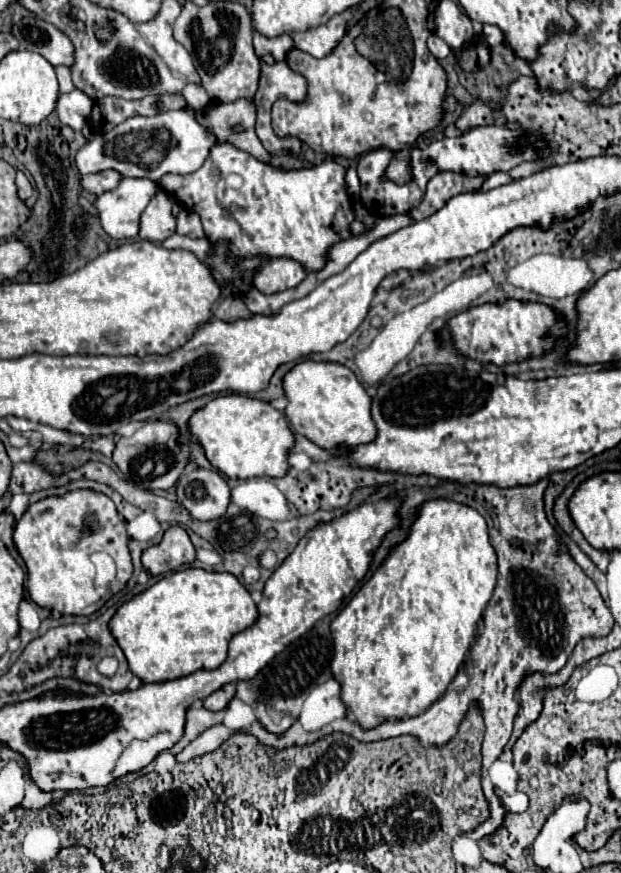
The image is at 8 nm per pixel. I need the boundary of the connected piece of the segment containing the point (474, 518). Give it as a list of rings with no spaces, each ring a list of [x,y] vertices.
[[[444,498],[426,500],[420,506],[416,518],[412,520],[412,526],[408,530],[408,538],[390,550],[388,558],[376,568],[376,572],[370,576],[370,580],[366,580],[360,586],[360,590],[336,614],[336,618],[330,624],[330,632],[334,638],[334,658],[330,664],[332,676],[342,684],[342,700],[344,700],[348,712],[358,720],[358,724],[362,728],[374,728],[384,720],[400,720],[404,716],[418,716],[424,710],[428,710],[446,692],[446,688],[450,686],[450,682],[456,676],[456,670],[460,668],[460,664],[464,662],[464,658],[468,654],[470,642],[474,640],[476,622],[482,618],[484,608],[486,608],[488,600],[492,598],[494,586],[496,586],[496,552],[488,540],[488,528],[486,528],[484,518],[474,508],[460,504],[460,502],[454,502],[454,500],[444,500]]]

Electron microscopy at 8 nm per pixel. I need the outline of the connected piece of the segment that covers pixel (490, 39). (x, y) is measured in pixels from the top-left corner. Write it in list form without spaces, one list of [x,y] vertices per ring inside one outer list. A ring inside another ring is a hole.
[[[486,24],[486,26],[484,26],[484,36],[486,36],[486,42],[488,42],[492,48],[504,44],[504,32],[502,32],[498,26],[494,26],[494,24]]]

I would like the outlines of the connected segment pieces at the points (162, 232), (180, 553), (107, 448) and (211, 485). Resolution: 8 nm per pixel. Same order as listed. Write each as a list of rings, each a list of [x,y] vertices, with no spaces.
[[[158,192],[140,214],[138,236],[142,240],[162,242],[174,232],[176,232],[176,218],[172,216],[172,198],[166,192]]]
[[[170,526],[162,540],[142,552],[142,564],[144,568],[154,574],[166,574],[182,564],[192,564],[196,560],[196,550],[190,542],[190,536],[180,526]]]
[[[100,437],[94,442],[85,440],[80,448],[88,450],[93,449],[94,451],[98,451],[107,457],[111,457],[115,448],[115,441],[110,437]]]
[[[192,470],[176,482],[178,502],[196,520],[216,520],[226,514],[230,486],[216,470]]]

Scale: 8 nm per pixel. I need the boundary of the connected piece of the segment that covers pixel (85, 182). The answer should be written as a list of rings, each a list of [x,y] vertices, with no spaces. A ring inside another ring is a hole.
[[[104,170],[104,172],[82,176],[82,188],[86,192],[92,192],[92,194],[100,196],[102,192],[112,190],[114,186],[118,186],[120,180],[122,180],[122,176],[116,170]]]

